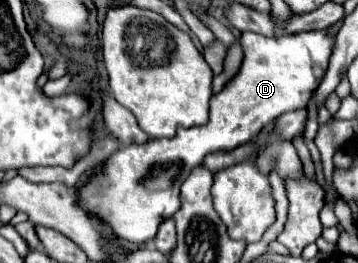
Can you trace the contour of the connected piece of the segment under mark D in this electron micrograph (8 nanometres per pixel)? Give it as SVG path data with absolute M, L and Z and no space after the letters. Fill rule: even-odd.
M308 31L296 35L282 37L262 37L258 33L242 33L240 37L244 45L244 61L238 75L210 99L210 121L206 125L180 129L172 139L150 139L144 145L128 145L120 147L102 167L100 173L92 175L86 185L82 185L76 193L76 205L92 215L96 215L102 223L110 225L114 235L138 245L150 245L158 233L158 227L164 219L172 217L180 207L180 185L186 181L188 173L204 161L206 155L216 151L232 151L250 139L254 139L266 125L272 125L276 117L288 113L292 109L306 107L312 91L320 85L328 57L332 55L334 39L328 37L326 31Z

